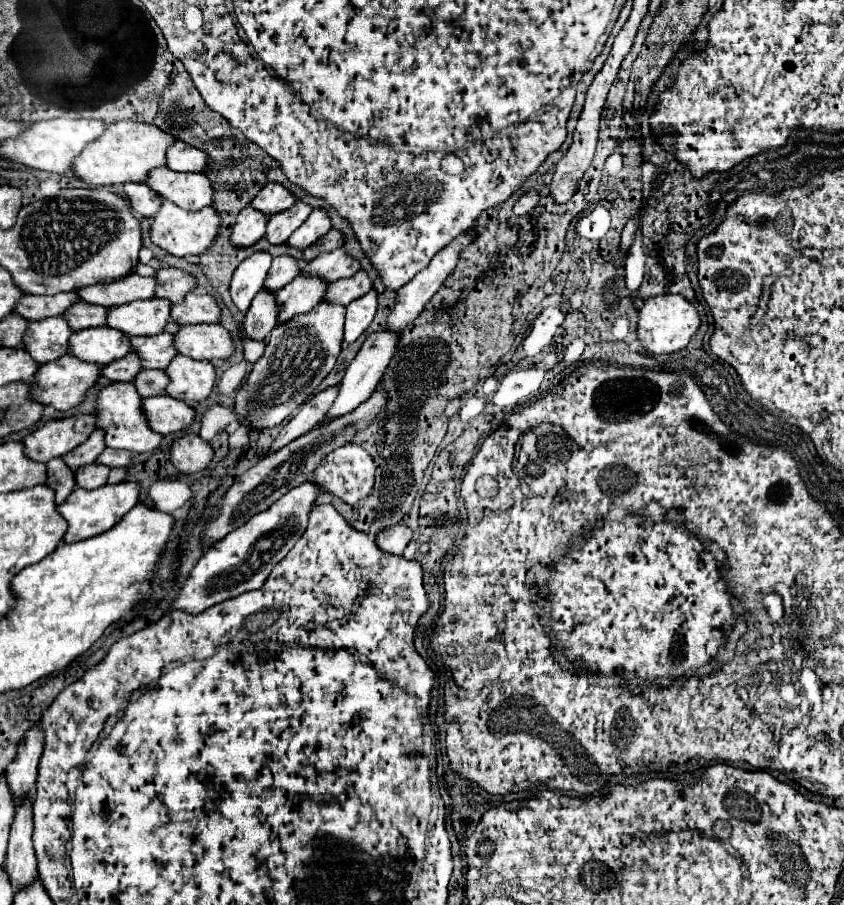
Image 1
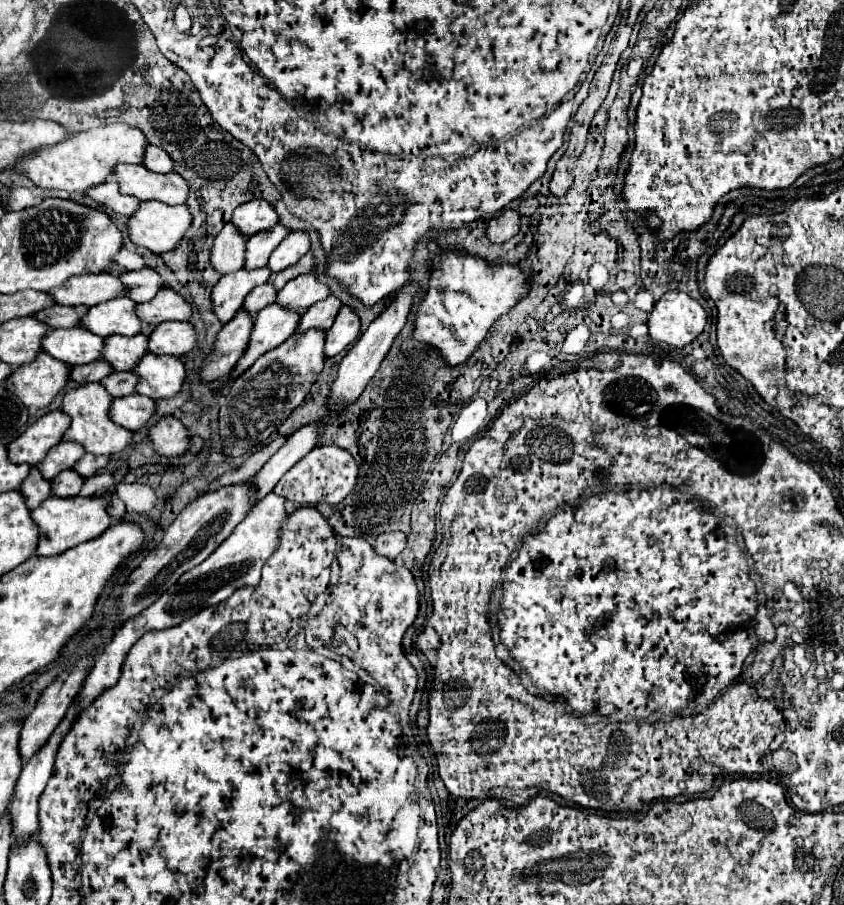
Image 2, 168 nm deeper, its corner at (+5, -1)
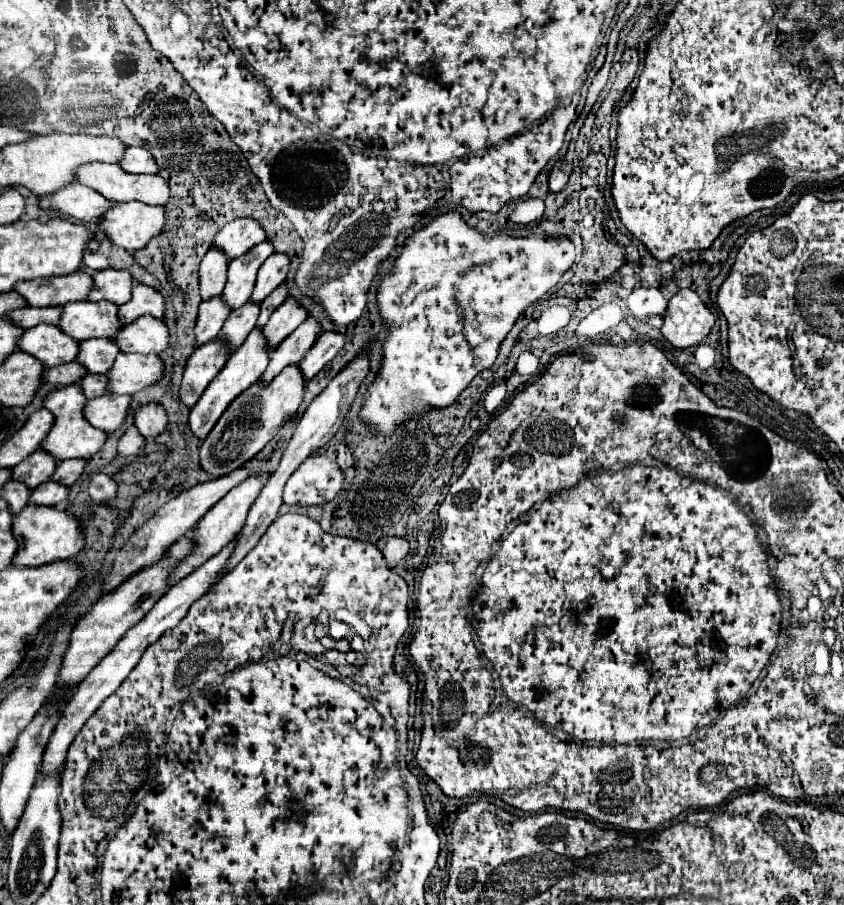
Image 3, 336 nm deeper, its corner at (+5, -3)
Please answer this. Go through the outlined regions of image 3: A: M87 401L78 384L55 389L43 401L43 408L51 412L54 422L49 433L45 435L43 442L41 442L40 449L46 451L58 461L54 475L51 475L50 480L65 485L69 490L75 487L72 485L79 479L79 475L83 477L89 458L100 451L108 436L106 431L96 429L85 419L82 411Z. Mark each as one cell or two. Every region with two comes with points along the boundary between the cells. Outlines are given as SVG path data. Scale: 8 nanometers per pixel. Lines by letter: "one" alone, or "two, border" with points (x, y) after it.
A: two, border (87, 460), (85, 458), (71, 457), (58, 462)

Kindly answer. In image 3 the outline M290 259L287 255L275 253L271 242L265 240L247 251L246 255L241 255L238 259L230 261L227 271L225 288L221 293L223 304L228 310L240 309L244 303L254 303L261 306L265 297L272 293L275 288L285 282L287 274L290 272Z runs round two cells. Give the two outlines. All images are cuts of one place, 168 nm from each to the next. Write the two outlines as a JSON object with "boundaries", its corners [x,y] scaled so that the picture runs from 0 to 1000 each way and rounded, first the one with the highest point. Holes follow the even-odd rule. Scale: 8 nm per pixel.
{"boundaries":[[[[314,265],[293,277],[291,282],[273,288],[267,318],[262,324],[262,331],[270,343],[284,341],[295,334],[307,296],[323,278],[322,269]]],[[[323,278],[321,283],[316,284],[307,296],[295,333],[301,337],[309,338],[314,328],[338,312],[340,303],[344,301],[342,291],[342,284],[333,280]]]]}

